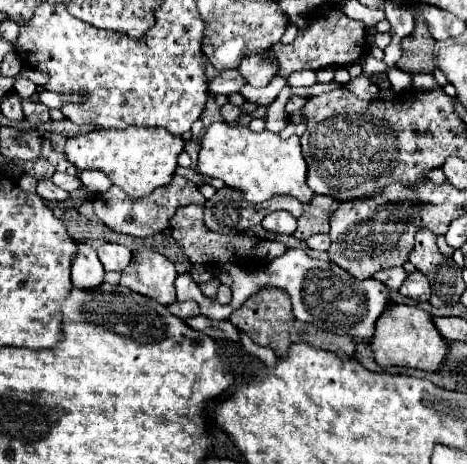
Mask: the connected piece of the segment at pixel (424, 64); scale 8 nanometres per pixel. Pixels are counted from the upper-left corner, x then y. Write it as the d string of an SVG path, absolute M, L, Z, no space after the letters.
M417 22L415 34L401 40L403 56L395 66L407 74L431 74L435 70L433 46L435 46L435 40L431 38L427 24Z

